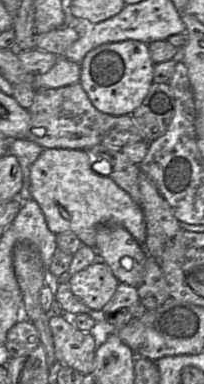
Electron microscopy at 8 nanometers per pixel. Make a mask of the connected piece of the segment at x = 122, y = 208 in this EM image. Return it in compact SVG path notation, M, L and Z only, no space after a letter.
M44 149L30 170L30 191L32 198L39 204L48 228L55 235L73 232L86 246L95 248L96 231L100 225L120 226L133 238L144 245L145 217L140 205L121 189L109 176L96 173L91 168L92 157L83 149Z

